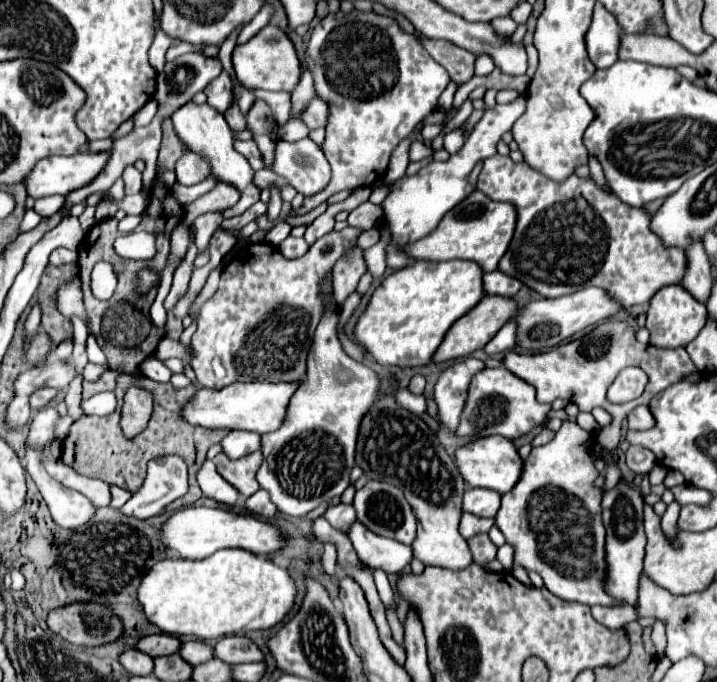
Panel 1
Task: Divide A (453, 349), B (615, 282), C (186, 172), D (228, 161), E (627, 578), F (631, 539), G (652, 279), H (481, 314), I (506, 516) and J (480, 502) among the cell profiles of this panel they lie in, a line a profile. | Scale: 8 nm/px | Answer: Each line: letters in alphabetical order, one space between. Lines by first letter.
A H
B G
C
D
E F
I
J

